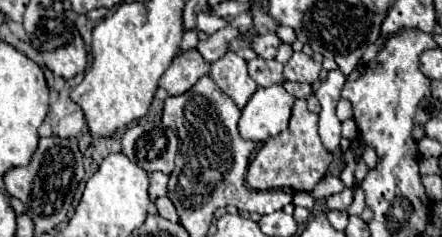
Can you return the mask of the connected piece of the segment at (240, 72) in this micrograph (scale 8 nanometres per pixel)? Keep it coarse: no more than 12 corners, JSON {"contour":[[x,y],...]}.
{"contour":[[235,52],[213,62],[209,76],[243,110],[257,90]]}

